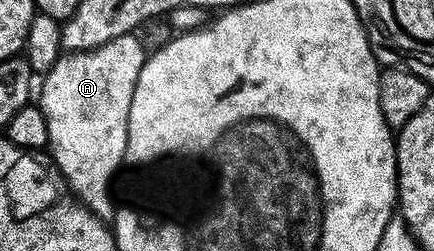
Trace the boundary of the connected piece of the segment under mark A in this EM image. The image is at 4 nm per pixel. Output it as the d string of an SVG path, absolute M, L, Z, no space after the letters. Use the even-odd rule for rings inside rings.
M136 34L115 37L115 41L107 41L107 45L99 45L90 51L75 51L62 54L49 71L44 72L39 83L39 106L43 117L47 117L47 133L49 134L48 154L51 162L65 179L65 184L76 195L78 201L92 215L106 221L115 215L113 203L113 178L117 170L122 170L127 149L127 125L131 113L131 97L135 97L135 81L139 81L139 73L147 58L147 50L137 40Z

